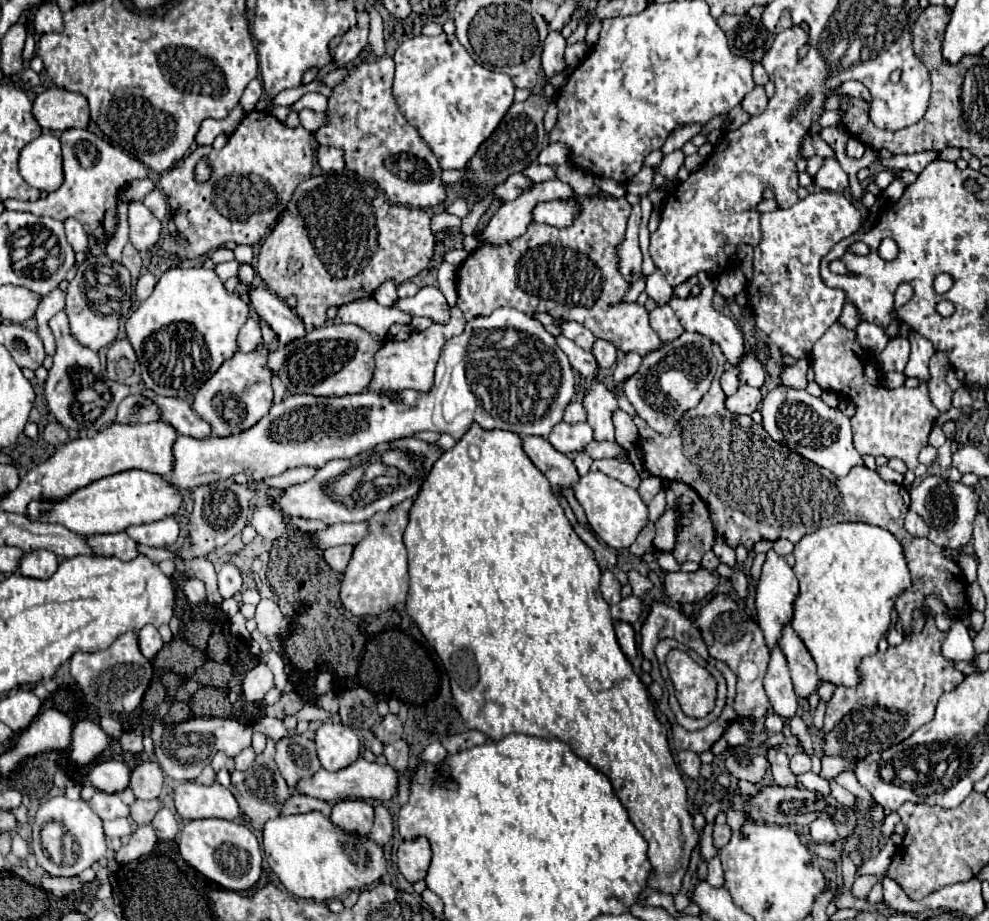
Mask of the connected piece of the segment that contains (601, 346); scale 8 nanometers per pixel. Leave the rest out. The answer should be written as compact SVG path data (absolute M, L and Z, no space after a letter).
M596 340L594 346L592 346L592 356L596 358L598 366L602 370L610 368L614 362L616 362L616 348L610 344L610 342L604 342L604 340Z

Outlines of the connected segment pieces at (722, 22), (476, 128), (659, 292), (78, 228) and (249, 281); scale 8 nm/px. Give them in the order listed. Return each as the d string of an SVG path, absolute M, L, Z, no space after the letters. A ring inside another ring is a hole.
M722 14L718 18L718 26L724 30L732 54L742 56L750 62L762 62L762 56L772 48L774 34L764 30L764 24L752 20L748 14Z
M440 34L434 38L416 36L400 44L394 54L396 76L394 76L394 98L406 116L406 120L416 126L424 142L436 154L444 170L466 170L472 156L478 152L480 144L496 130L504 118L508 106L514 102L514 86L506 74L498 74L476 64L470 54L460 46L456 36Z
M658 268L654 274L646 277L645 292L656 302L656 304L666 304L672 298L672 288L666 281L666 278Z
M68 218L64 224L66 224L66 240L74 248L74 252L88 250L88 234L84 226L76 218Z
M244 264L244 266L240 266L240 270L238 270L238 286L236 286L236 292L240 294L240 296L246 296L248 294L248 290L254 286L254 268L250 266L250 264Z

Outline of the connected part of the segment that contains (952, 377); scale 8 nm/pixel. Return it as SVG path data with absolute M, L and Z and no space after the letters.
M951 369L946 375L946 382L954 391L965 385L965 374L960 370Z

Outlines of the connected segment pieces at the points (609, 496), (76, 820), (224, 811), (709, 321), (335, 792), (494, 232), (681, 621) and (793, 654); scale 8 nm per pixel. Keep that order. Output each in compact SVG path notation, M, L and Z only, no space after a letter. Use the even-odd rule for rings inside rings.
M588 472L582 476L574 484L574 496L584 508L592 532L610 548L628 548L636 540L638 532L648 524L648 508L640 500L640 494L602 472Z
M54 796L50 800L46 800L38 812L36 812L36 818L34 818L34 824L32 824L32 850L36 854L36 860L38 860L38 866L48 872L50 876L76 876L80 874L82 870L90 868L94 862L102 860L106 856L106 840L104 840L104 830L102 830L102 820L92 812L92 808L88 806L88 802L84 800L70 800L66 796ZM46 820L58 820L72 836L74 840L78 842L80 846L80 852L78 852L78 858L74 862L74 866L56 866L54 862L46 862L46 854L40 846L40 828Z
M182 782L174 790L174 806L184 820L202 818L224 818L236 820L240 816L240 806L232 792L222 784L200 786L196 782Z
M699 272L697 277L702 284L700 296L696 296L696 298L688 296L688 298L684 298L684 300L682 300L682 298L676 298L676 300L670 300L670 306L676 310L676 314L678 314L680 322L682 322L682 326L684 326L688 332L698 332L698 334L708 336L712 342L716 342L716 344L720 346L720 350L722 350L722 354L726 356L726 360L728 360L732 366L738 366L738 364L742 362L742 358L746 356L744 336L742 336L742 332L738 330L738 326L736 326L728 316L724 316L722 312L716 312L716 310L712 308L714 284L710 282L708 275L704 272Z
M358 758L354 764L350 764L344 770L338 772L328 772L324 768L320 768L314 776L300 780L292 792L294 794L304 794L304 796L312 796L312 798L320 798L324 802L340 802L340 800L348 800L348 798L360 798L360 800L390 800L392 794L398 788L398 774L392 766L388 764L374 764L368 762L364 758Z
M558 178L554 180L546 180L546 182L536 182L530 188L526 188L514 202L504 202L496 214L492 216L492 220L486 224L486 228L482 230L482 234L478 236L478 248L482 246L502 246L502 244L510 244L512 240L516 240L518 236L522 236L526 232L526 228L532 222L532 210L542 204L542 202L550 202L550 200L566 200L572 198L574 190L570 188L570 184L560 182Z
M660 602L652 604L652 610L650 610L650 614L648 614L648 618L640 630L640 636L642 636L642 644L640 644L642 654L644 654L644 658L648 658L652 662L652 674L650 676L660 686L664 682L662 682L662 676L658 672L658 662L654 656L654 648L660 640L674 638L678 642L684 642L692 650L696 650L704 660L710 658L700 630L696 630L696 624L686 614L682 614L680 610L666 606L666 604L660 604Z
M786 624L782 630L780 650L784 652L784 656L788 660L796 696L808 698L818 688L820 680L816 676L816 664L814 664L812 656L808 654L804 642L798 638L798 634L792 630L790 624Z

